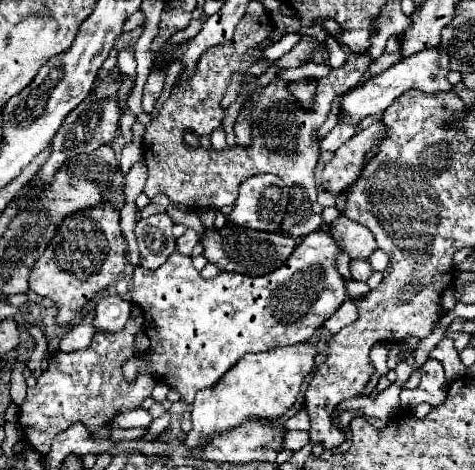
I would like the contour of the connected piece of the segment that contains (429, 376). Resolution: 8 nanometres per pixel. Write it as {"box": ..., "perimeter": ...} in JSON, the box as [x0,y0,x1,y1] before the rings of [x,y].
{"box":[401,359,447,407],"perimeter":[[[429,359],[421,367],[421,383],[419,389],[403,389],[401,391],[401,407],[415,407],[419,403],[429,403],[431,407],[439,407],[447,397],[447,379],[443,373],[443,365],[435,359]]]}

